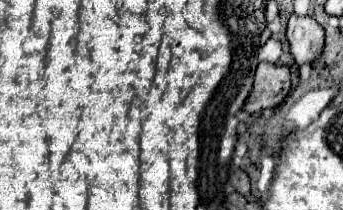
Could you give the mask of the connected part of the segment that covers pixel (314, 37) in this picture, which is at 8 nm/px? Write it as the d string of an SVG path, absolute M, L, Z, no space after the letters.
M290 16L286 38L298 66L320 60L324 50L324 28L314 18Z

